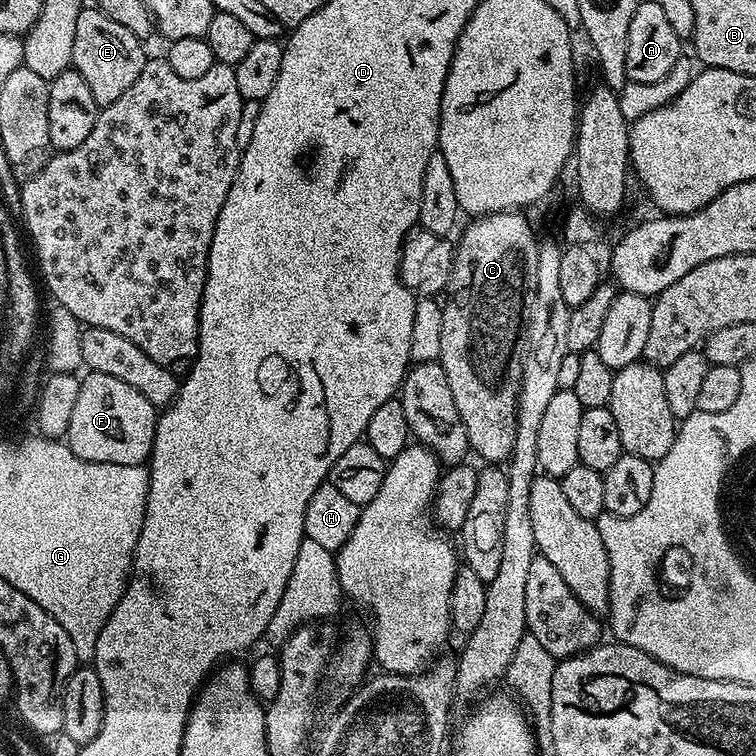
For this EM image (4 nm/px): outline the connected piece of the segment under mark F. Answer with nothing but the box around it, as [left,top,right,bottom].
[66,371,158,466]

